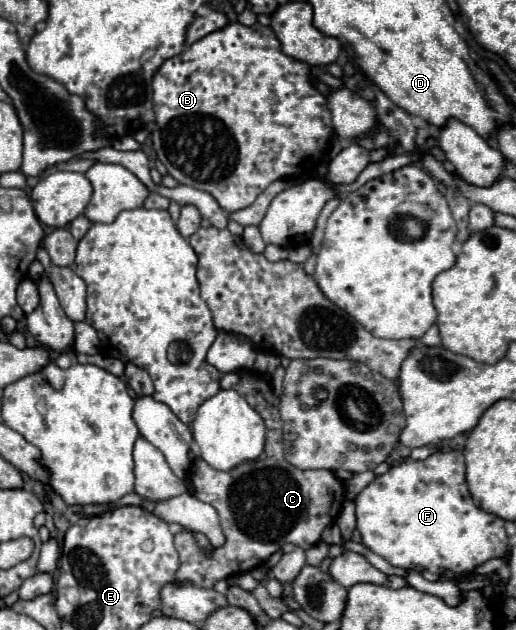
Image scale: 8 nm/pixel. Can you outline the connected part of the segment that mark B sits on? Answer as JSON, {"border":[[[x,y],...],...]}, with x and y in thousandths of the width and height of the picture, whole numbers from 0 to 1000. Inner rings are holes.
{"border":[[[446,35],[430,48],[419,48],[403,57],[388,60],[384,67],[368,70],[353,86],[318,95],[318,102],[298,117],[295,140],[298,140],[298,181],[302,181],[302,203],[295,210],[295,229],[298,229],[306,251],[314,254],[314,260],[322,263],[322,270],[333,283],[341,283],[349,292],[360,292],[360,295],[372,295],[380,302],[395,302],[395,305],[411,308],[419,314],[419,321],[438,337],[457,337],[457,333],[484,327],[500,314],[500,308],[508,308],[531,286],[566,279],[570,267],[581,263],[581,257],[589,254],[589,244],[597,238],[612,238],[612,235],[624,238],[643,219],[643,184],[636,175],[632,152],[624,152],[609,137],[605,108],[547,83],[543,67],[539,67],[539,60],[523,41],[508,41],[508,38],[473,41],[465,35]]]}

